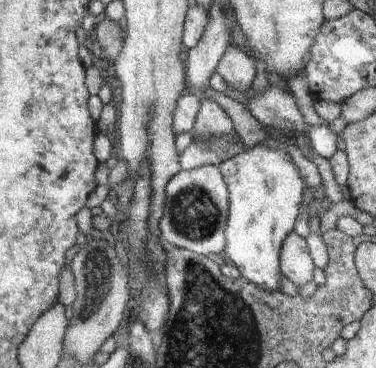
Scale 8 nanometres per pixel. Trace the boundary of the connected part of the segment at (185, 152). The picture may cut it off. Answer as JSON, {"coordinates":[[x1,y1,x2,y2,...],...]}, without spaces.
{"coordinates":[[185,132,175,137,175,145,179,154,179,162,184,171,203,167,204,165,218,166,242,150,240,136,236,137,223,152,198,147,195,143,192,143,190,134]]}

